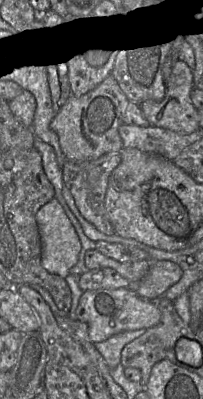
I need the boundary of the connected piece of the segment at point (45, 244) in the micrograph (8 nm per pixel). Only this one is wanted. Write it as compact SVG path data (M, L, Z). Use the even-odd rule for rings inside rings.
M55 197L38 210L36 220L42 242L43 267L52 274L66 278L70 275L70 269L78 262L81 251L81 241L74 226Z

